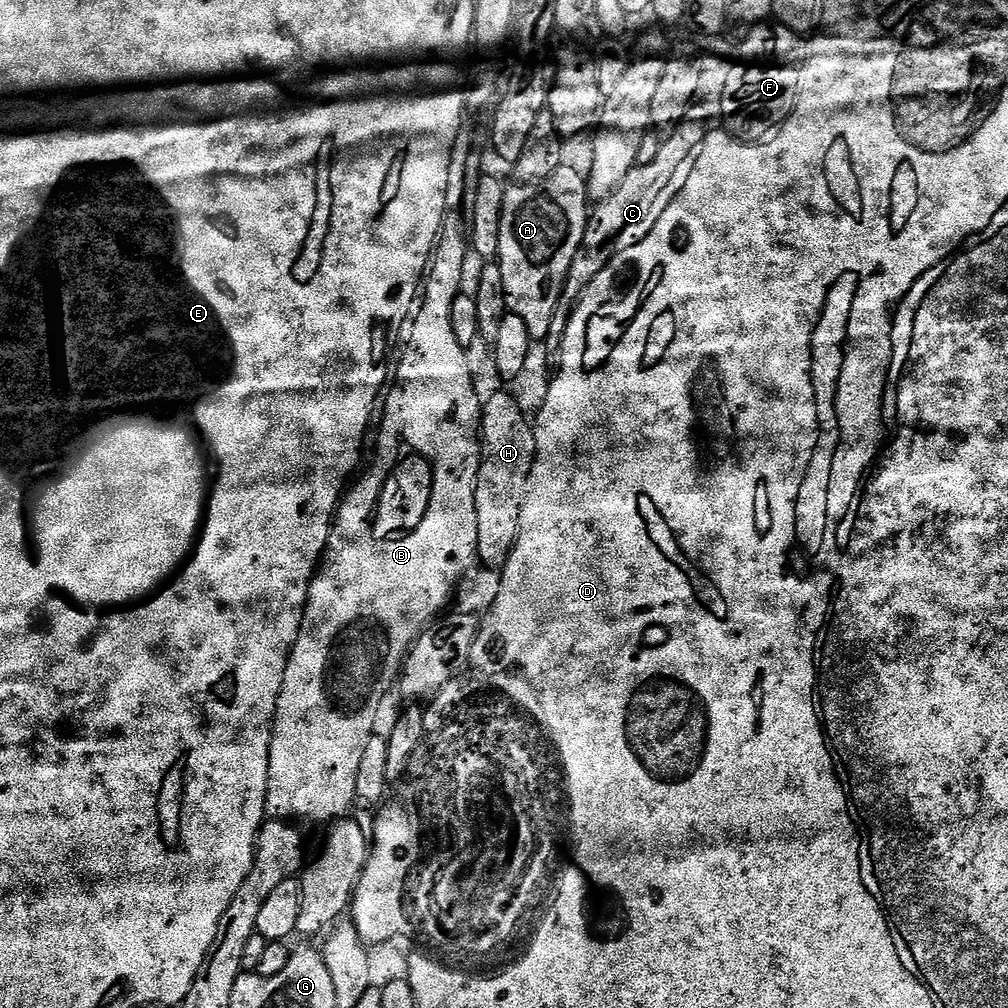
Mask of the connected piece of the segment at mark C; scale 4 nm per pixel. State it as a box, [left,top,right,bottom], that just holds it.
[546,118,706,354]

